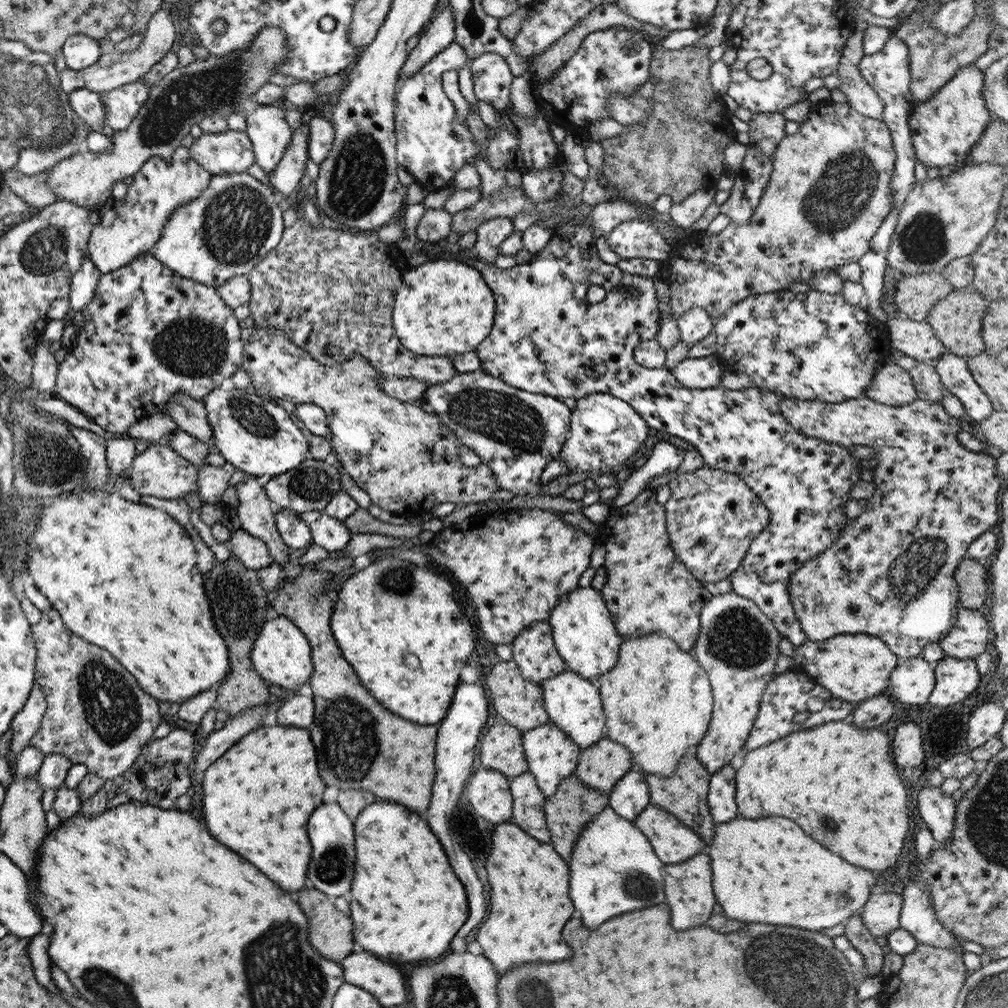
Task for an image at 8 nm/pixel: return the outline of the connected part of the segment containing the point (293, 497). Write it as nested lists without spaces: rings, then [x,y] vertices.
[[[303,459],[294,469],[263,479],[262,483],[263,490],[274,507],[288,509],[295,513],[323,511],[329,499],[341,489],[336,465],[333,465],[330,460]]]

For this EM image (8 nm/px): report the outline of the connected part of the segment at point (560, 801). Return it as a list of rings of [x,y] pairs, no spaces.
[[[574,775],[559,781],[555,792],[544,799],[544,819],[551,836],[549,843],[565,862],[570,860],[571,849],[580,830],[606,807],[608,807],[608,796],[582,785]]]

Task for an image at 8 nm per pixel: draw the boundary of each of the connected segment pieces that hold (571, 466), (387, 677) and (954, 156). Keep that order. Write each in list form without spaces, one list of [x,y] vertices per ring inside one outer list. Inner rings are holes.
[[[594,392],[575,402],[575,409],[570,411],[569,430],[565,442],[558,452],[558,459],[562,460],[569,472],[588,472],[588,476],[597,476],[600,472],[609,473],[610,470],[620,468],[627,460],[634,459],[643,450],[643,442],[649,434],[647,423],[631,409],[623,400],[613,395]]]
[[[397,558],[373,561],[342,582],[330,614],[332,637],[367,692],[389,712],[418,725],[432,725],[443,720],[453,690],[459,684],[459,670],[473,650],[469,620],[463,615],[461,601],[451,587],[448,580],[425,566],[418,568],[410,562],[403,564]],[[407,654],[417,658],[417,668],[407,668],[403,664]]]
[[[970,63],[957,70],[930,99],[915,102],[908,116],[908,129],[915,161],[925,169],[967,162],[970,148],[990,121],[982,97],[982,84],[983,73]]]

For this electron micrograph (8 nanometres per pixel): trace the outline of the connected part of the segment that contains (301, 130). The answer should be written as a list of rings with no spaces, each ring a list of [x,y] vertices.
[[[301,121],[297,130],[292,129],[291,140],[285,152],[283,152],[274,170],[270,172],[269,184],[280,196],[287,197],[289,192],[299,189],[299,180],[305,172],[307,131],[306,121]]]

